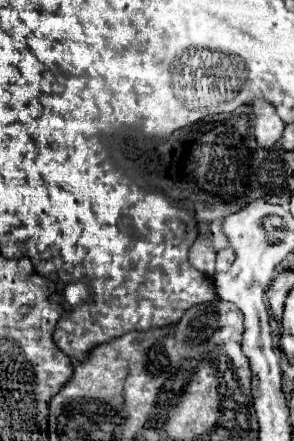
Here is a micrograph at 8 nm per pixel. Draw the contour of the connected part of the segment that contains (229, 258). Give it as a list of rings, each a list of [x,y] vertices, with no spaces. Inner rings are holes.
[[[224,248],[224,250],[220,250],[218,256],[216,256],[216,270],[218,270],[218,272],[230,270],[232,262],[234,262],[234,250],[232,250],[232,248]]]

